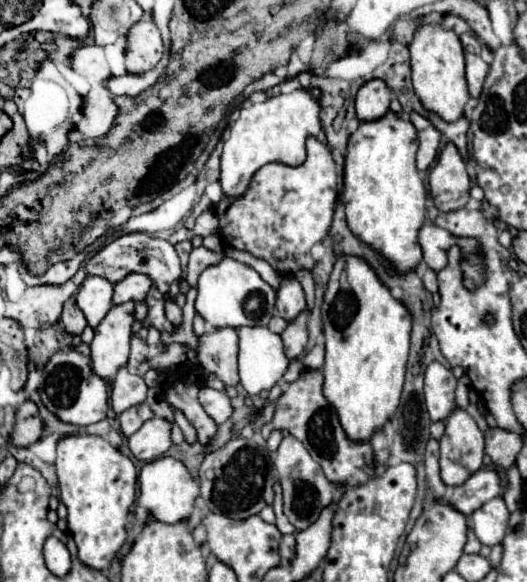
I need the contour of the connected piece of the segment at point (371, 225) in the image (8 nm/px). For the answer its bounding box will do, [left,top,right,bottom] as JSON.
[343,112,428,274]

